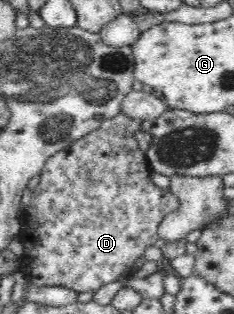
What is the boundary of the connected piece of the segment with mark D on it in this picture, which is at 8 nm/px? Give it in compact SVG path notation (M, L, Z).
M120 111L113 119L106 120L101 128L59 150L46 161L18 234L24 245L20 270L28 282L40 287L62 286L78 293L93 292L130 274L148 246L159 247L169 259L186 252L186 239L168 242L158 237L158 226L176 212L180 204L170 189L161 189L150 179L152 170L135 138L142 124L142 120L133 120Z

